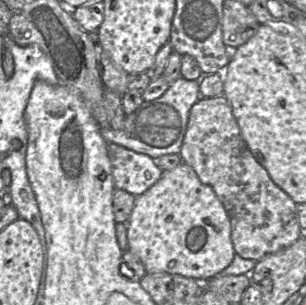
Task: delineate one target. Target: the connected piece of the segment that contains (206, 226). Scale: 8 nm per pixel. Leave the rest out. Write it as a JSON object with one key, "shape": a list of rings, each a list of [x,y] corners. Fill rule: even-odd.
{"shape":[[[184,162],[163,171],[160,179],[143,194],[136,196],[127,223],[128,250],[143,262],[147,273],[169,273],[206,281],[218,275],[233,260],[229,216],[213,188],[200,181],[194,169]]]}

